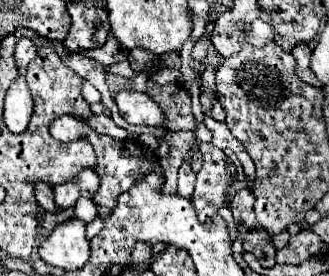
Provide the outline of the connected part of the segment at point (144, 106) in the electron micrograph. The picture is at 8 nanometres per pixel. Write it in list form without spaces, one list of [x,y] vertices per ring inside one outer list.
[[[119,91],[115,103],[127,123],[163,127],[163,113],[149,95],[137,91]]]

